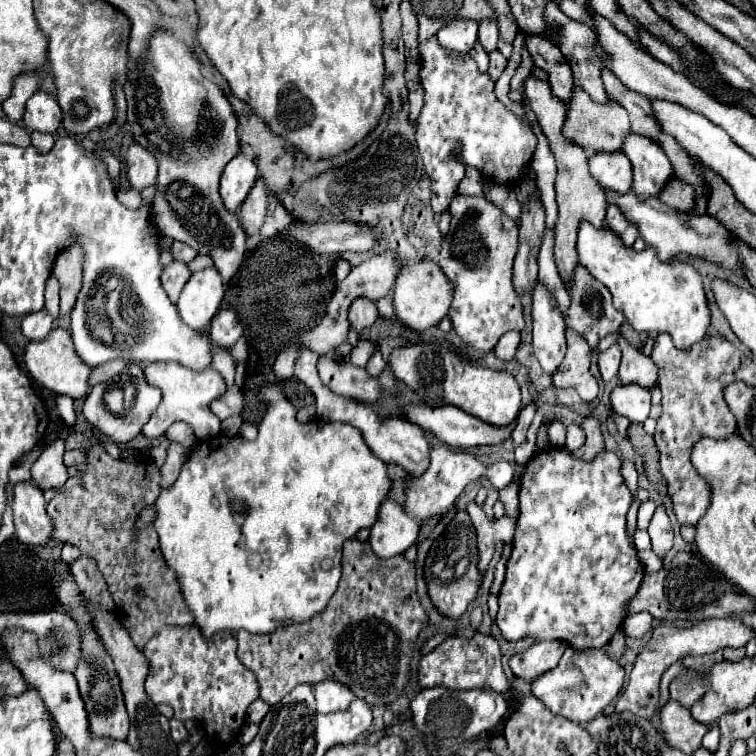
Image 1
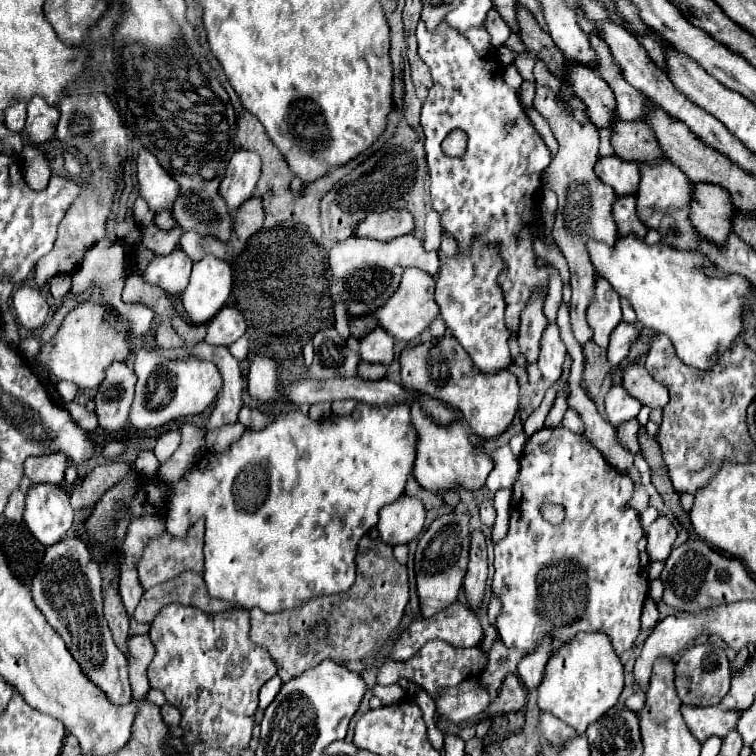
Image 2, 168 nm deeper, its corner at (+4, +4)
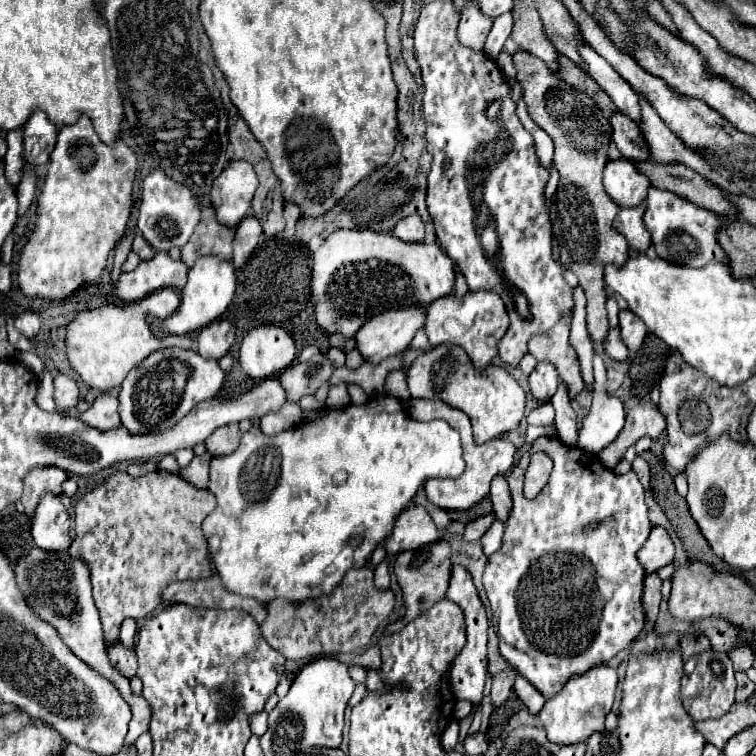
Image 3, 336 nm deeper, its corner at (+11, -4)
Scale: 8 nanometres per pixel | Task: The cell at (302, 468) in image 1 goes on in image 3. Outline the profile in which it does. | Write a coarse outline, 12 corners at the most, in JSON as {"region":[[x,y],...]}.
{"region":[[380,393],[212,457],[228,593],[362,567],[460,435]]}

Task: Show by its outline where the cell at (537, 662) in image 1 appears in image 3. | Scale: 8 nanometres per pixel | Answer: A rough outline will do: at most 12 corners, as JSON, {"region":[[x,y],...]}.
{"region":[[516,675],[516,695],[530,709],[540,711],[544,697],[528,679]]}

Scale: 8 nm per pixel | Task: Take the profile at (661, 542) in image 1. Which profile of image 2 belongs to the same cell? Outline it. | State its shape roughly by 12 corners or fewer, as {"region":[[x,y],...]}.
{"region":[[667,517],[647,529],[651,561],[663,561],[673,551],[677,531]]}

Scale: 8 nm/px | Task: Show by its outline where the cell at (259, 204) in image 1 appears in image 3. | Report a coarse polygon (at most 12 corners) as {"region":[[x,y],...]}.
{"region":[[248,215],[236,227],[232,263],[242,267],[256,249],[262,227]]}

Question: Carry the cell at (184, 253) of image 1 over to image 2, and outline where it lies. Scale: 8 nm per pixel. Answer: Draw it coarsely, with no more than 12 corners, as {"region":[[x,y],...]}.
{"region":[[157,225],[141,229],[143,245],[155,255],[177,249],[181,231]]}

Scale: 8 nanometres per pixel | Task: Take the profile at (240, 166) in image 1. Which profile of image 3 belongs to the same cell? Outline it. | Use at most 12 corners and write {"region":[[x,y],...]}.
{"region":[[232,161],[216,179],[216,219],[236,227],[258,187],[254,167]]}

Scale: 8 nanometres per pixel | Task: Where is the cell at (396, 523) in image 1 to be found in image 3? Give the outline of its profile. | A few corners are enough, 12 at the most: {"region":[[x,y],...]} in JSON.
{"region":[[406,507],[386,537],[386,553],[438,541],[424,507]]}

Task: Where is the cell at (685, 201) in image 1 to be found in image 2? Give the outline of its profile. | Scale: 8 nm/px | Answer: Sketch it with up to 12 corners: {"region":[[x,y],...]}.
{"region":[[699,183],[691,221],[707,241],[725,245],[737,207],[725,187]]}

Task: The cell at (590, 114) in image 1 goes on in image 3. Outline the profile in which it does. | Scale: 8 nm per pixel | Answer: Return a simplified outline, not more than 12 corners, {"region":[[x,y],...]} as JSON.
{"region":[[640,161],[652,187],[736,215],[720,189],[682,163]]}

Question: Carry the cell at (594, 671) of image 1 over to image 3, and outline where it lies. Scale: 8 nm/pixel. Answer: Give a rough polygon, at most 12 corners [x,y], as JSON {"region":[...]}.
{"region":[[618,673],[572,675],[538,719],[556,745],[602,731]]}

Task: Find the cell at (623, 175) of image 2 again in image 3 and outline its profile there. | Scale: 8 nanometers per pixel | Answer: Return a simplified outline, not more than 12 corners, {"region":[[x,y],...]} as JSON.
{"region":[[630,159],[608,161],[604,191],[636,207],[650,187]]}

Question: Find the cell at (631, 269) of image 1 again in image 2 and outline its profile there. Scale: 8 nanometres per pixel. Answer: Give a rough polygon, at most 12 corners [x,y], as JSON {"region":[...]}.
{"region":[[635,235],[597,275],[685,365],[711,371],[755,291],[695,251]]}

